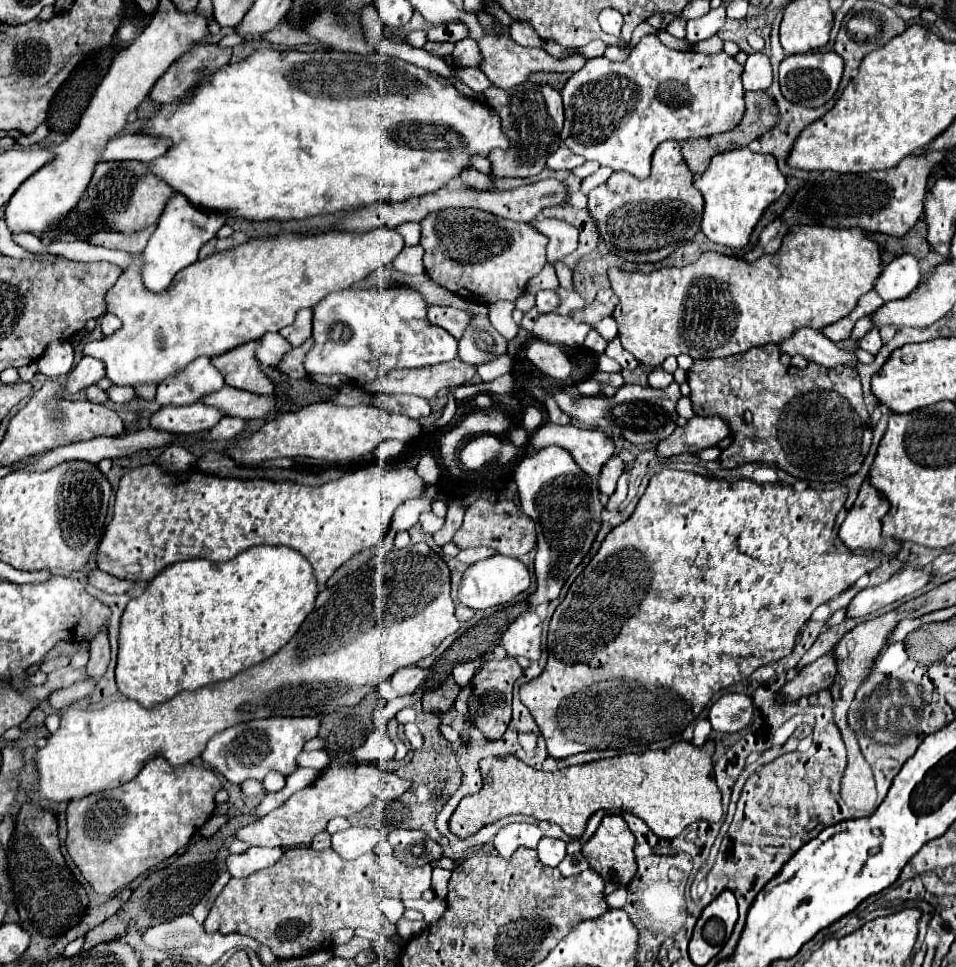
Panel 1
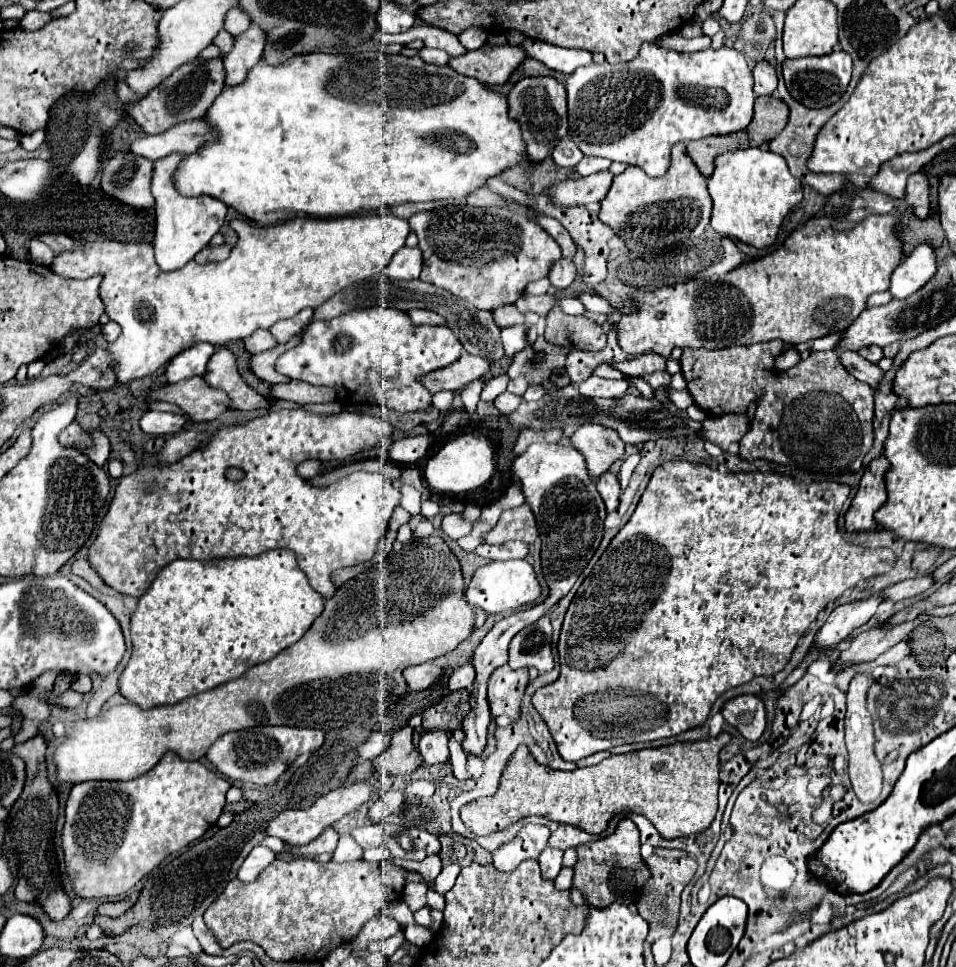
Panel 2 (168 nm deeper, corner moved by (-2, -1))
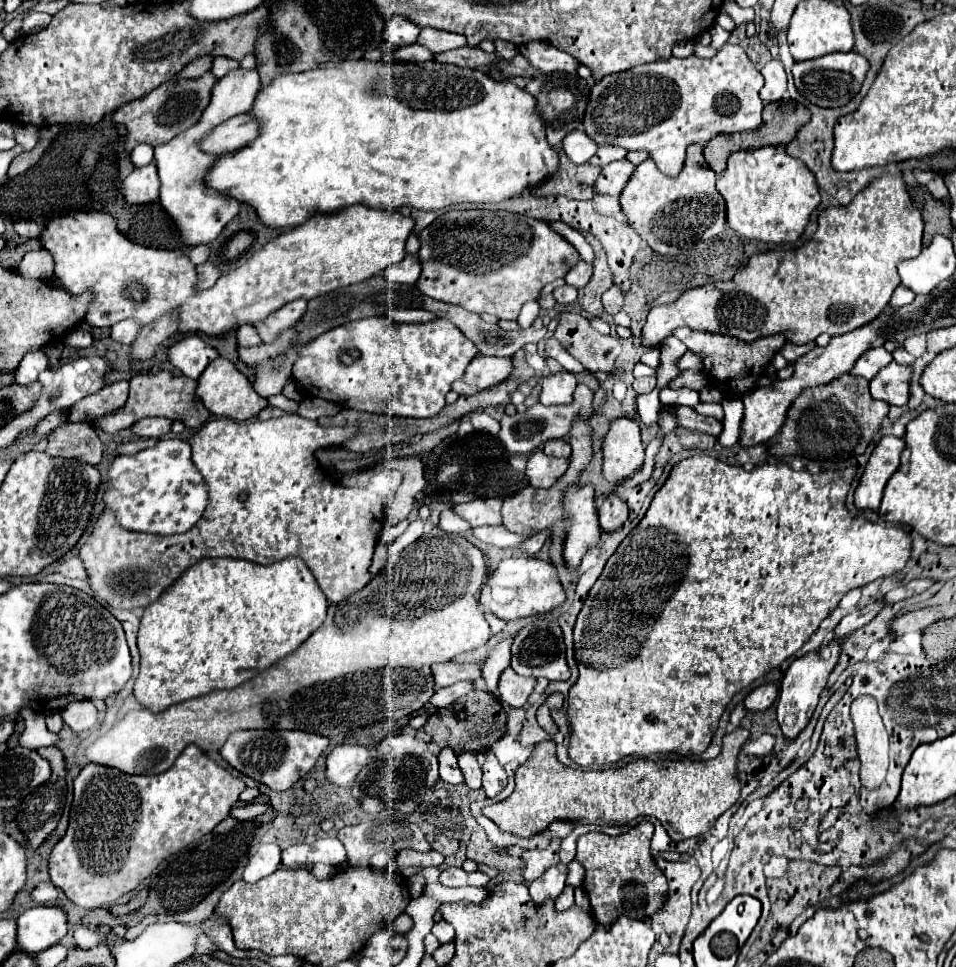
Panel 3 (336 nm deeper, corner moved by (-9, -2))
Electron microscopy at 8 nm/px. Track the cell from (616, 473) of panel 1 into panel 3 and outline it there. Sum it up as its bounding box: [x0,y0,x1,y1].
[598,495,628,533]

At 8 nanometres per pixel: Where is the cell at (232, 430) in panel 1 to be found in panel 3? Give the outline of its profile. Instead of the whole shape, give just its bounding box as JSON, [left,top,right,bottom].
[104,439,208,535]

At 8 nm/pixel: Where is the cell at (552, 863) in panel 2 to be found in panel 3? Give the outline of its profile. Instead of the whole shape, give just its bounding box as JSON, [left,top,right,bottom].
[530,865,568,903]

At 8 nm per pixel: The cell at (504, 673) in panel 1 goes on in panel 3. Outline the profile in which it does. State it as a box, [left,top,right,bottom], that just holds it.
[498,667,534,707]

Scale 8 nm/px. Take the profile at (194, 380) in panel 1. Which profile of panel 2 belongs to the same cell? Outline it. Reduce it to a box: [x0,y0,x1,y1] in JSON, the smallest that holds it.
[167,342,215,384]

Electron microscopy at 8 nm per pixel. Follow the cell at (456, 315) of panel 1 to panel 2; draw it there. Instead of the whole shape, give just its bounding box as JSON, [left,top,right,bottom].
[407,310,445,326]

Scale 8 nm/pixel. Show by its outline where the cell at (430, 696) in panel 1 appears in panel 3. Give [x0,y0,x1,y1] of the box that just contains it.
[424,689,506,753]

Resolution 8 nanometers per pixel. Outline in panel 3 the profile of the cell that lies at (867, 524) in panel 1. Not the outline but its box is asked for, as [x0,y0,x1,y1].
[854,435,904,511]

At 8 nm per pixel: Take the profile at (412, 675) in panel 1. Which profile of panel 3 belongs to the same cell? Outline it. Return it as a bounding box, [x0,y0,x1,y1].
[432,663,482,689]

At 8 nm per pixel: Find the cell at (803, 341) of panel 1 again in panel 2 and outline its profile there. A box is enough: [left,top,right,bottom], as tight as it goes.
[841,352,885,390]

